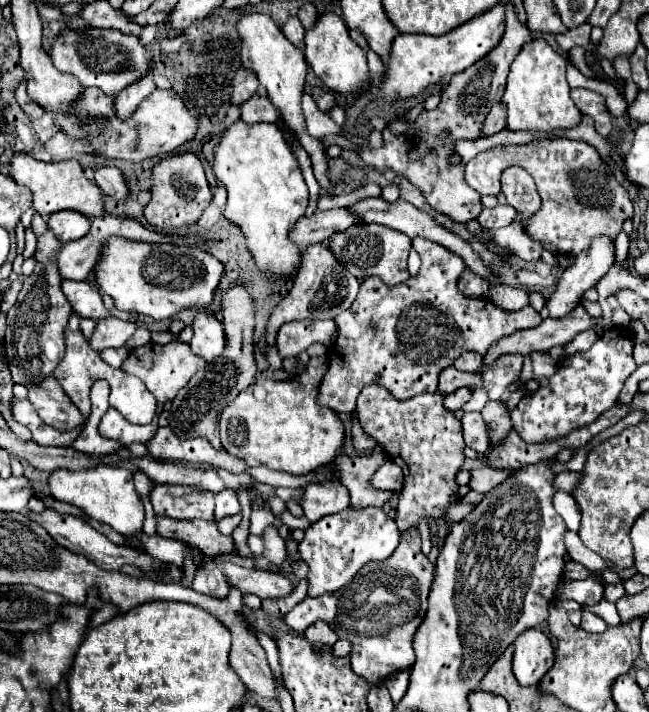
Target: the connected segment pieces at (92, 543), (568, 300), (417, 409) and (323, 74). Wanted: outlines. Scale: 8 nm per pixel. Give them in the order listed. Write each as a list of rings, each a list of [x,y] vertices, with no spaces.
[[[45,508],[41,514],[29,512],[29,516],[31,516],[31,520],[39,522],[51,534],[51,538],[55,538],[55,542],[59,542],[61,546],[67,546],[67,550],[71,550],[75,554],[83,554],[85,558],[89,558],[91,562],[95,562],[103,570],[119,570],[123,564],[133,564],[133,566],[141,568],[147,576],[155,578],[155,574],[151,574],[151,570],[149,570],[151,568],[151,558],[147,554],[141,554],[141,552],[137,552],[137,550],[133,550],[129,546],[113,544],[101,532],[97,532],[89,524],[85,524],[81,518],[75,518],[71,514],[59,514],[55,510],[51,510],[51,508]]]
[[[597,236],[591,240],[589,250],[581,252],[575,264],[565,268],[563,276],[559,278],[557,290],[547,300],[551,318],[561,318],[577,306],[581,294],[593,288],[599,278],[603,278],[613,266],[613,252],[613,242],[607,236]]]
[[[371,384],[365,386],[357,398],[357,416],[363,430],[387,450],[395,464],[403,468],[405,484],[395,518],[399,530],[417,526],[419,518],[433,518],[439,526],[437,538],[443,540],[447,536],[447,526],[441,520],[441,514],[449,504],[457,502],[455,494],[459,486],[455,484],[455,474],[465,460],[461,422],[453,412],[443,410],[443,394],[419,394],[407,402],[399,402],[387,388]]]
[[[333,12],[319,14],[315,20],[315,26],[305,32],[305,58],[307,58],[307,64],[313,68],[313,72],[319,76],[319,80],[323,82],[323,86],[337,94],[353,96],[365,90],[371,82],[371,72],[367,68],[365,50],[361,50],[349,38],[345,22]]]

